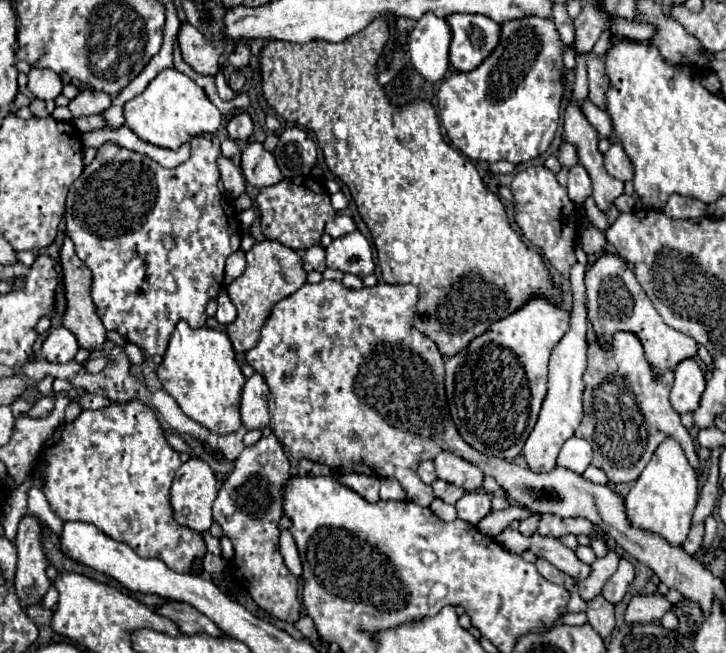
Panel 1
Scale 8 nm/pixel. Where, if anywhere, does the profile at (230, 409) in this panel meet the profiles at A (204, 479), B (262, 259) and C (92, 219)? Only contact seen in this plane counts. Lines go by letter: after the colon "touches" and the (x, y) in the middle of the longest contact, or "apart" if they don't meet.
A: apart
B: touches (230, 340)
C: touches (173, 330)

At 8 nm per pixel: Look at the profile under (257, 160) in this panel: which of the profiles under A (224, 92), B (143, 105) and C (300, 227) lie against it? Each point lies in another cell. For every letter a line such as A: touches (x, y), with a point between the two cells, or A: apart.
A: apart
B: apart
C: touches (273, 184)

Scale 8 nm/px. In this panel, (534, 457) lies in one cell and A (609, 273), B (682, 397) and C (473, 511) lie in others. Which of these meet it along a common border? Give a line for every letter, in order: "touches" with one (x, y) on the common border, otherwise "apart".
A: touches (585, 291)
B: apart
C: apart

